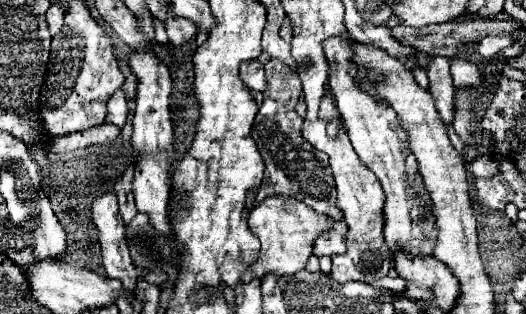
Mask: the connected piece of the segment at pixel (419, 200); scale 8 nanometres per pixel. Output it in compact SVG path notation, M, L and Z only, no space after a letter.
M338 38L326 40L324 52L330 64L330 90L344 118L344 126L350 136L350 142L362 164L376 174L386 194L384 236L390 250L396 252L400 248L402 252L408 252L412 256L432 254L432 248L436 244L436 228L434 228L432 212L428 208L428 194L424 192L424 186L420 182L416 160L408 150L408 138L396 120L396 112L392 112L392 108L388 108L386 104L380 106L376 98L370 92L360 90L358 84L348 74L348 68L352 64L350 62L352 48L348 46L348 40L338 40Z

